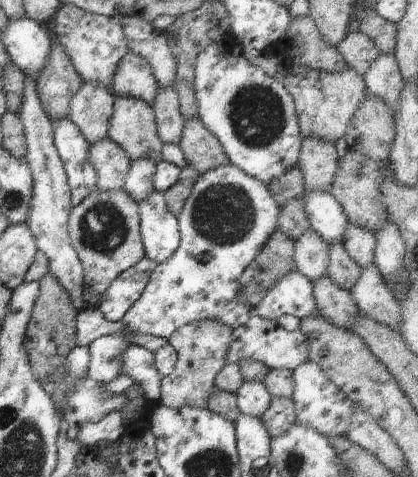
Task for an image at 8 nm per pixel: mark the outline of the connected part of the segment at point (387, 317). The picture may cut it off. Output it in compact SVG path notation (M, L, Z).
M375 264L361 269L358 282L350 290L360 314L386 325L399 334L401 306L385 285Z

